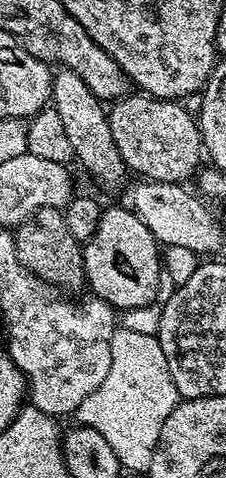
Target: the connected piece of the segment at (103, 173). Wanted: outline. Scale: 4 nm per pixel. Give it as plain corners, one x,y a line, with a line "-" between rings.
58,69
54,73
51,98
51,106
60,115
64,131
68,135
69,142
72,143
76,163
80,163
95,179
105,184
117,183
124,174
127,174
127,167
113,140
102,101
98,100
77,74
67,69

